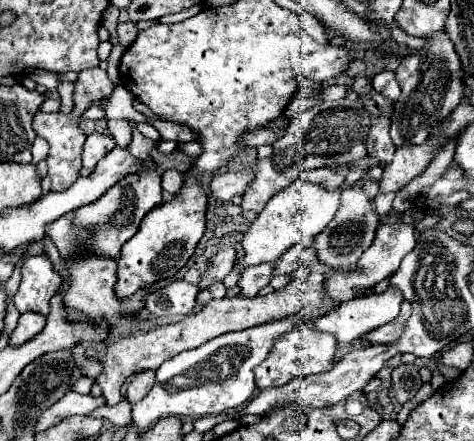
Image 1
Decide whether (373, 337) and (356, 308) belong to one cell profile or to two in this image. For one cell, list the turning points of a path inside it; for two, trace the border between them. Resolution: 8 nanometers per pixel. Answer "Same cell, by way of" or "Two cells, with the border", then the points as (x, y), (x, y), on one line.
Two cells, with the border (361, 338), (365, 333), (370, 333), (396, 319), (400, 313), (401, 303), (404, 300)

